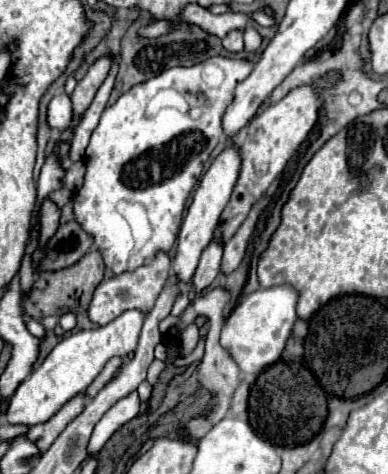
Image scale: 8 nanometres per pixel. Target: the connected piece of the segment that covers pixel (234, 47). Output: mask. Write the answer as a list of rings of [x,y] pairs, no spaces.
[[[229,31],[225,37],[223,37],[223,47],[231,53],[239,53],[243,51],[243,33],[241,31]]]

